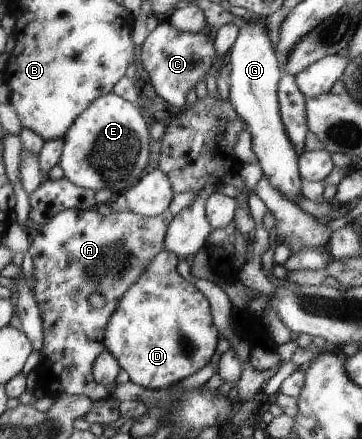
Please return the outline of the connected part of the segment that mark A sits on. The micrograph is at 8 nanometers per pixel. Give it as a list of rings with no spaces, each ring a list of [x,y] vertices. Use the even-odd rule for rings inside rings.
[[[184,191],[184,193],[178,193],[178,195],[174,196],[173,203],[170,203],[170,207],[157,215],[156,217],[144,217],[143,215],[138,215],[137,213],[130,211],[123,212],[113,212],[108,216],[102,216],[98,214],[95,210],[86,210],[86,211],[78,211],[74,209],[66,209],[66,211],[60,211],[58,215],[54,215],[48,223],[44,223],[40,229],[38,229],[38,233],[36,233],[36,237],[32,239],[32,243],[30,243],[29,252],[32,256],[33,261],[33,269],[34,269],[34,293],[36,294],[36,301],[38,301],[39,308],[42,311],[42,319],[43,319],[43,332],[44,339],[42,349],[39,351],[39,363],[37,368],[34,370],[36,372],[36,389],[42,389],[46,396],[50,397],[60,397],[62,395],[86,395],[92,401],[100,401],[101,399],[109,399],[110,398],[110,389],[105,387],[105,385],[100,385],[100,383],[96,383],[94,381],[93,374],[93,363],[94,359],[102,353],[102,351],[106,350],[106,346],[103,342],[104,329],[106,329],[106,323],[110,321],[110,315],[116,311],[116,307],[118,307],[118,303],[120,303],[120,299],[122,299],[122,295],[126,293],[126,289],[128,287],[132,287],[134,283],[140,279],[140,275],[142,275],[142,271],[148,267],[148,263],[150,263],[150,259],[154,259],[154,255],[158,255],[159,251],[165,249],[164,240],[165,235],[169,226],[169,223],[174,219],[174,216],[182,211],[185,207],[188,207],[190,203],[198,197],[199,191]],[[92,293],[100,293],[100,295],[104,296],[106,301],[104,307],[101,309],[94,309],[88,303],[88,297],[92,295]]]

